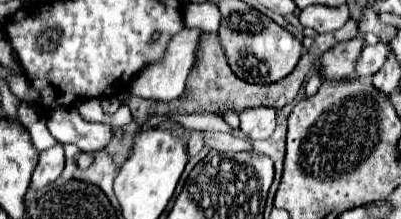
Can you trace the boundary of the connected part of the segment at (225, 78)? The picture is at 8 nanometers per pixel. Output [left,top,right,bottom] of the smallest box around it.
[117,20,357,126]

